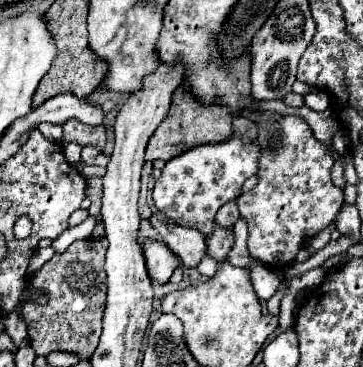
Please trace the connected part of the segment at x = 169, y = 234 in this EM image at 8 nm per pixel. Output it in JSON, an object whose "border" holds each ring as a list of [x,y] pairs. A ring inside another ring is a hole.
{"border":[[[155,215],[149,221],[151,221],[153,229],[161,235],[161,239],[171,247],[171,251],[175,251],[175,255],[179,255],[183,267],[187,267],[187,269],[197,267],[197,263],[205,255],[203,235],[197,229],[175,225],[175,223],[165,223],[165,221],[159,221]]]}

